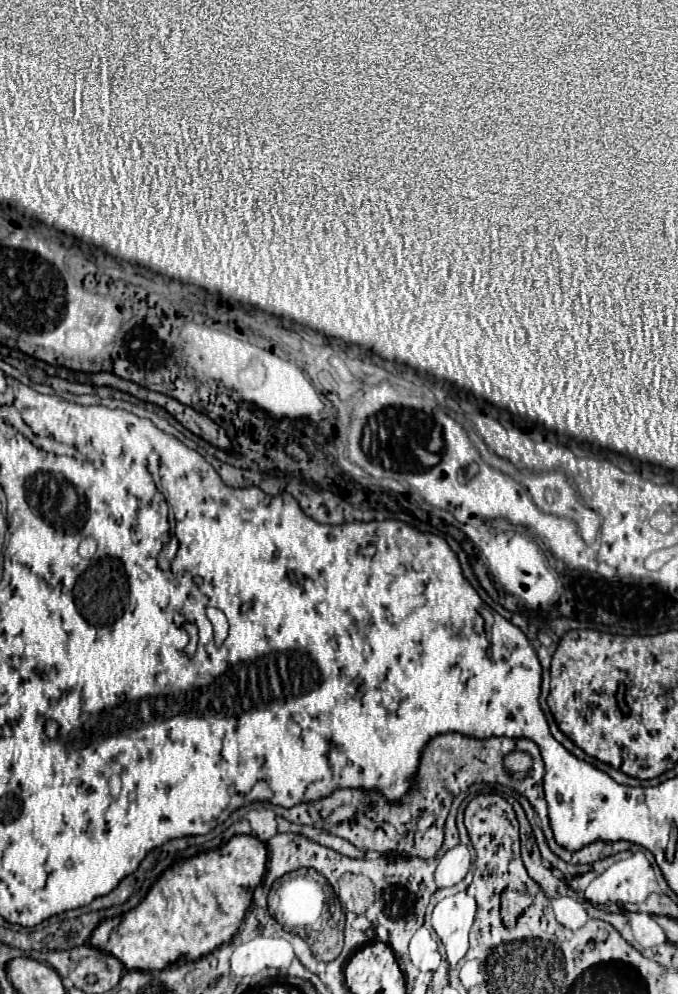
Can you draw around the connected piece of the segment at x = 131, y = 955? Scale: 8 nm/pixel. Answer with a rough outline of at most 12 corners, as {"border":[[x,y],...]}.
{"border":[[235,835],[165,869],[89,943],[127,969],[201,959],[233,939],[265,843]]}

